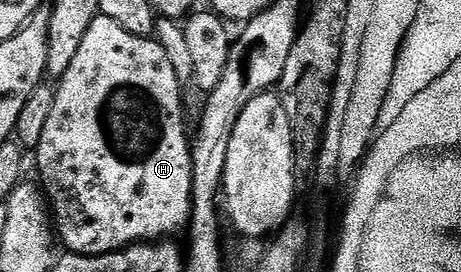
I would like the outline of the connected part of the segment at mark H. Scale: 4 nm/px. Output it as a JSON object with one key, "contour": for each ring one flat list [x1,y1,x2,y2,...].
{"contour":[[97,16,94,24,90,24,90,28,86,30,86,37,82,39,82,45,78,47,78,52,74,56,74,61,70,63,70,68,66,68,63,78,59,79,56,86,56,99,54,100,54,112,50,112,50,121,46,123,46,129,42,131,42,140,34,147,36,154,36,166,40,169,39,181,42,183,42,189,46,195,47,201,50,203,50,214,54,219,55,233,58,235,59,241,64,241,64,250,74,254,112,254,116,250,122,250,125,246,135,246,149,240,164,240,175,230,183,231,187,227,189,218,192,217,192,143,190,141,190,128,184,123,184,98,180,95,182,83,180,77,174,72,174,64,170,64,170,56,166,56,166,48,162,48,155,37,143,38,142,36,134,36,134,32,126,32,126,28,121,28,118,24,114,24,114,20,109,18,101,18]]}

